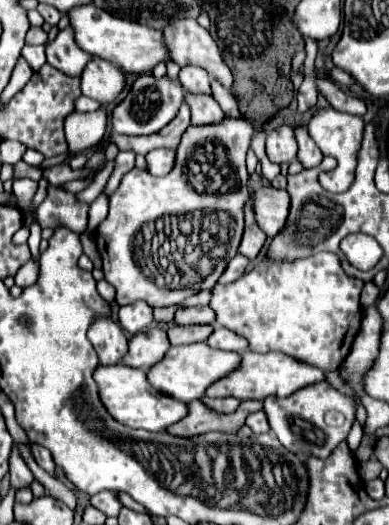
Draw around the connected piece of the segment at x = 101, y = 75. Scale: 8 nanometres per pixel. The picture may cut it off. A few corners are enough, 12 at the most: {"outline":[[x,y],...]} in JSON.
{"outline":[[104,59],[82,71],[82,93],[110,105],[126,87],[126,73]]}

